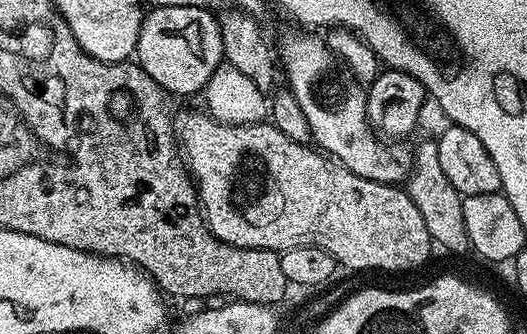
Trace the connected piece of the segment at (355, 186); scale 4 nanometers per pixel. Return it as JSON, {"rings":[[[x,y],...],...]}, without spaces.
{"rings":[[[202,112],[188,113],[182,125],[177,125],[176,136],[194,187],[198,189],[202,217],[217,240],[238,248],[267,248],[279,254],[296,246],[316,246],[328,250],[343,269],[383,268],[386,272],[406,272],[420,267],[429,258],[432,241],[428,226],[424,226],[424,217],[416,210],[409,191],[360,178],[321,151],[292,141],[270,122],[222,124]]]}

